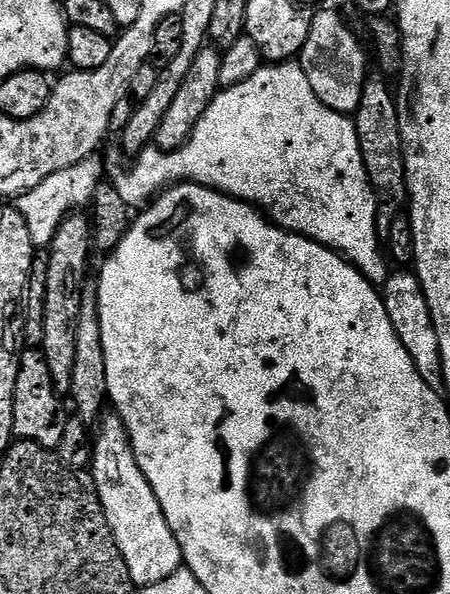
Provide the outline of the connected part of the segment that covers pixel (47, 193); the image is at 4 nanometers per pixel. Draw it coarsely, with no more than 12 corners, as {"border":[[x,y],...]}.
{"border":[[97,157],[16,196],[31,241],[48,248],[68,215],[92,204]]}

